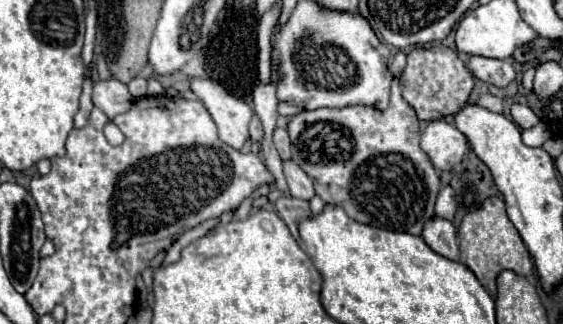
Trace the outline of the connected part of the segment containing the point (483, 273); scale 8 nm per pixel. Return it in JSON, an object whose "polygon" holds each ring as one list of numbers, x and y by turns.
{"polygon":[[501,197,485,199,485,203,477,211,471,211,463,217,463,223,459,227,459,251,461,251,459,261,475,273,479,283,487,289,487,293,493,299,497,295,495,279,501,271,509,269,521,277,529,277,533,273,531,255,529,255,525,243,521,241,515,225,509,221,509,217,505,213,505,203]]}

